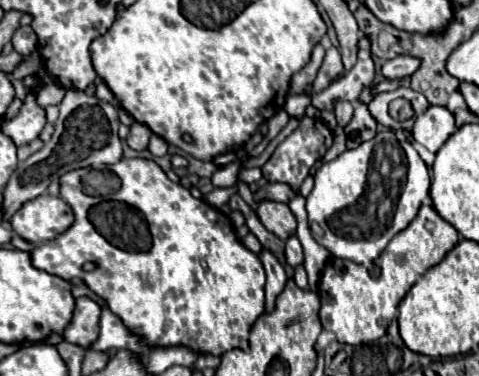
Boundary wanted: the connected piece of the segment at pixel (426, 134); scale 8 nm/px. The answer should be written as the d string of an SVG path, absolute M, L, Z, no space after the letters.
M430 105L422 115L414 119L412 137L428 151L436 153L454 131L456 131L454 115L446 107Z

